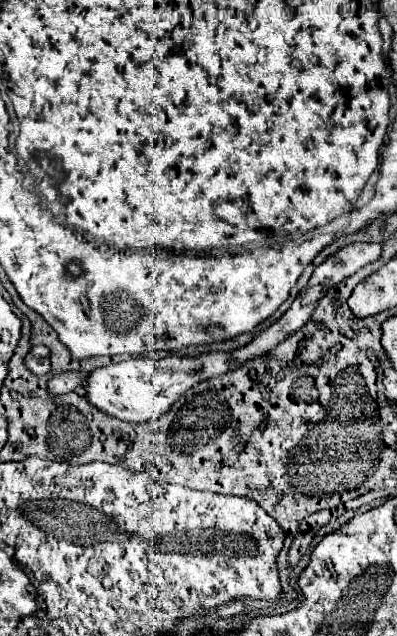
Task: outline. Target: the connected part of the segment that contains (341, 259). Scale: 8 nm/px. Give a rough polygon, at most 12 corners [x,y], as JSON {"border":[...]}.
{"border":[[377,243],[347,245],[313,271],[307,287],[337,285],[381,257]]}

